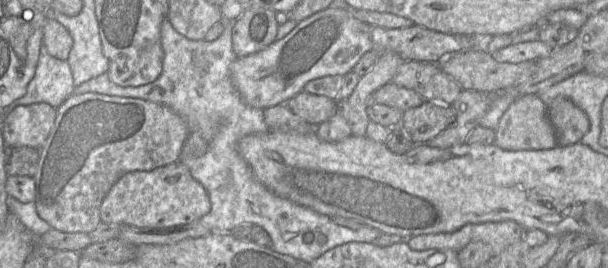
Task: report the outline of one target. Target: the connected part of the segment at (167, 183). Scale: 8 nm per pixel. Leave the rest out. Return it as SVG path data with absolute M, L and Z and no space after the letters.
M180 161L151 171L132 171L110 189L100 206L103 223L162 229L199 221L209 213L211 203L205 188Z

